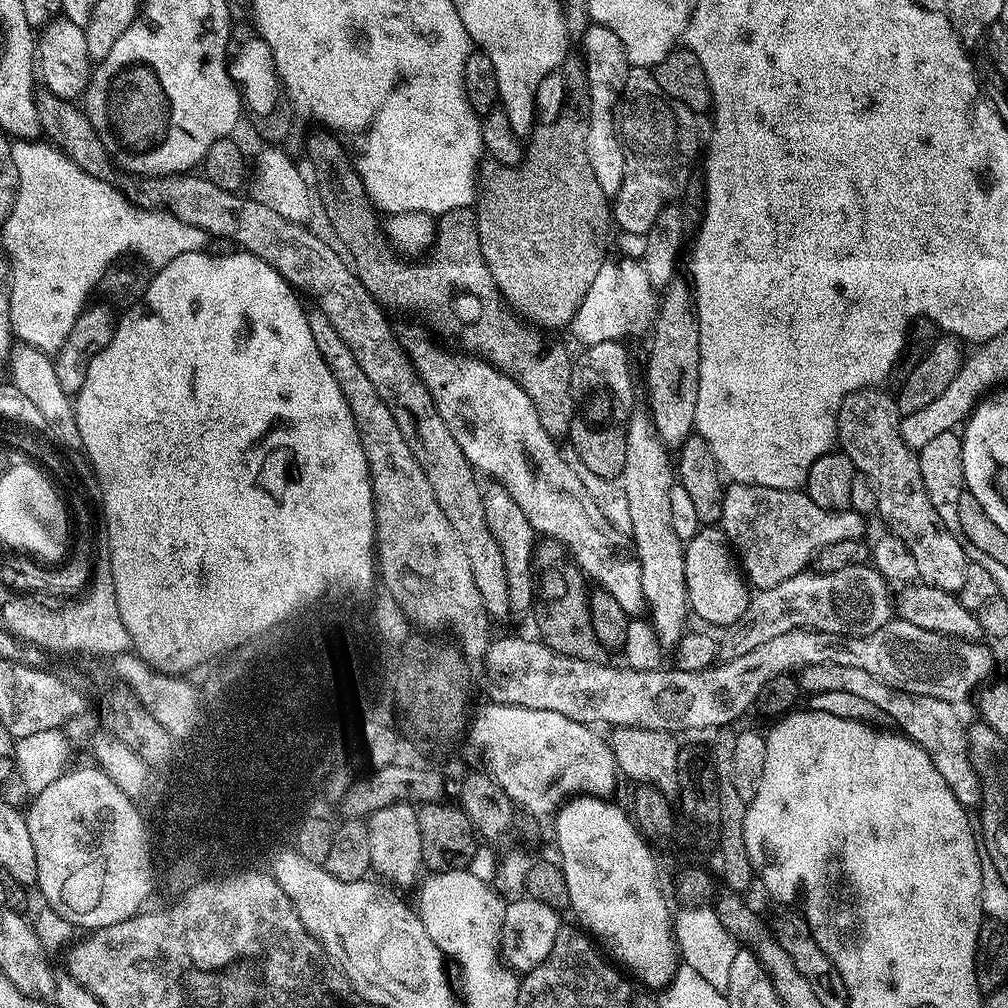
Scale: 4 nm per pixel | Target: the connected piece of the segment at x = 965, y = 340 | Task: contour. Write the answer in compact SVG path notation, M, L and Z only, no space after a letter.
M911 312L908 320L904 320L905 327L900 328L900 345L896 356L892 356L892 365L888 367L888 372L884 372L884 376L880 376L880 380L875 380L872 384L860 384L860 388L851 388L848 392L844 392L844 396L840 396L840 404L836 404L834 410L830 414L830 432L835 438L841 435L841 413L844 412L844 404L851 396L860 395L862 392L876 392L881 396L888 397L891 400L892 407L896 409L896 430L898 433L904 431L905 420L911 420L911 410L903 408L901 397L904 396L904 390L908 387L908 381L912 379L913 373L917 368L924 365L924 361L932 355L932 350L937 344L944 343L944 340L956 341L956 347L959 349L960 355L968 359L972 356L973 351L982 350L982 346L986 346L991 340L997 338L995 333L992 336L983 339L973 339L972 337L960 335L960 332L953 332L950 328L940 324L939 318L934 318L933 313L928 312Z

